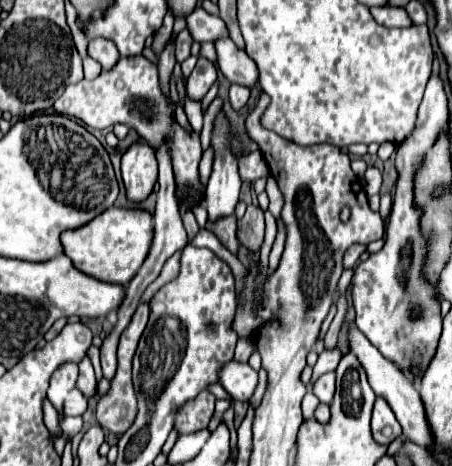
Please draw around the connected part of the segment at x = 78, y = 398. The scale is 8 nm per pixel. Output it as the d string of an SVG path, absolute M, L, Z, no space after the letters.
M74 388L64 402L62 414L64 416L82 416L86 412L86 398L82 396L82 392L78 392L78 388Z

